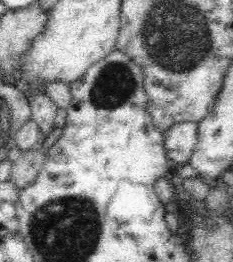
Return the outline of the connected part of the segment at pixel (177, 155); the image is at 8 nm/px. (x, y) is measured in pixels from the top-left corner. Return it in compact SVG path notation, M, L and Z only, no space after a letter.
M181 122L164 131L165 152L172 165L190 162L198 141L197 127L195 122Z

